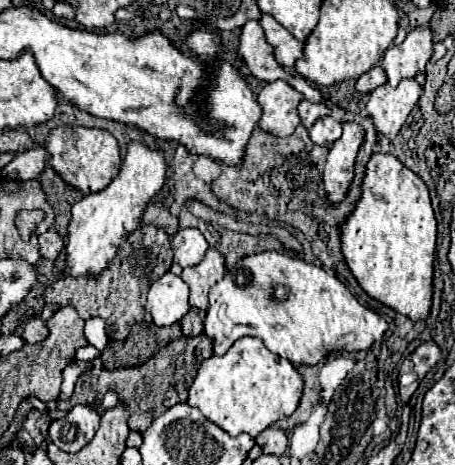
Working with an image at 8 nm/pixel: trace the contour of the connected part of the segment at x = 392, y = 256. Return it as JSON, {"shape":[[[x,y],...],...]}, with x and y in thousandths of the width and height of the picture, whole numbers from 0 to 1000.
{"shape":[[[833,329],[807,351],[798,385],[798,419],[780,454],[749,484],[749,535],[758,561],[798,617],[798,626],[833,652],[868,665],[903,690],[934,690],[952,652],[952,561],[960,518],[960,471],[947,445],[943,406],[921,376],[895,363],[868,333]]]}

